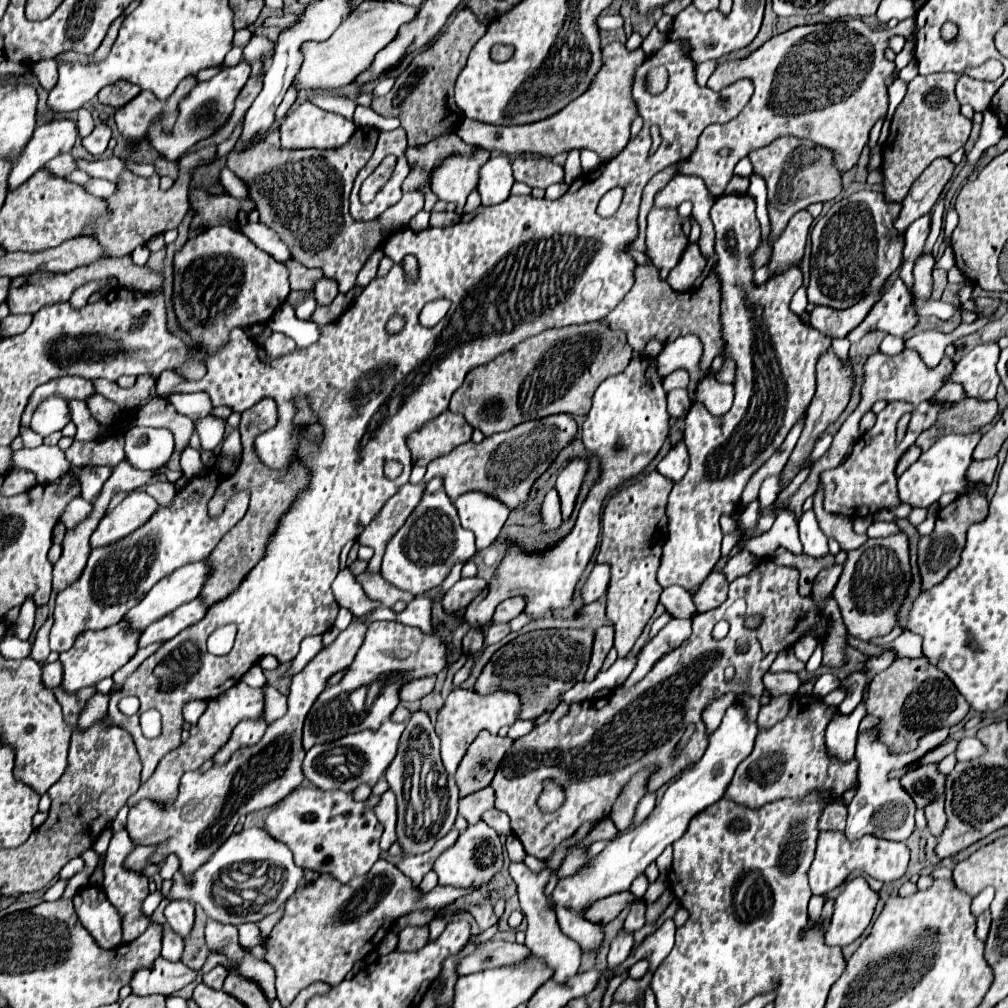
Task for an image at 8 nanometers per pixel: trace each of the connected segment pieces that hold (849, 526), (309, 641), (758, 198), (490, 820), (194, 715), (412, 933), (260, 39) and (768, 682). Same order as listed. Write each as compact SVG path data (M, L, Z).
M819 482L817 492L813 494L813 508L817 514L819 528L825 532L827 538L835 538L843 550L854 550L862 546L867 540L867 534L858 535L853 530L853 522L846 516L835 516L823 510L823 488Z
M315 635L311 638L305 638L301 642L299 654L297 658L293 660L293 666L291 670L288 670L285 676L293 677L301 668L304 668L312 658L314 658L317 653L322 649L322 636Z
M754 172L751 174L750 185L747 193L756 202L756 216L759 220L761 227L761 239L767 241L770 234L770 220L767 211L767 187L763 178L756 175Z
M497 808L487 810L487 812L483 814L483 820L485 820L491 828L495 828L501 836L504 836L505 838L511 836L511 824L509 824L509 816L507 816L505 812L501 812L501 810L497 810Z
M193 700L193 702L189 702L189 704L183 708L183 718L185 718L185 722L196 725L199 716L205 712L205 708L207 708L207 702L205 702L205 700Z
M407 926L399 934L397 952L417 952L421 946L427 944L429 928L427 926Z
M253 34L251 42L247 44L247 48L245 48L245 52L243 52L243 58L245 58L245 60L251 64L251 68L253 68L251 78L261 76L261 72L263 72L263 68L265 68L263 56L269 54L269 52L273 52L273 50L275 50L275 42L271 42L269 38L265 38L265 36L261 36L261 34Z
M765 674L763 676L763 684L767 688L767 692L777 698L783 694L795 694L799 688L799 676L797 674Z

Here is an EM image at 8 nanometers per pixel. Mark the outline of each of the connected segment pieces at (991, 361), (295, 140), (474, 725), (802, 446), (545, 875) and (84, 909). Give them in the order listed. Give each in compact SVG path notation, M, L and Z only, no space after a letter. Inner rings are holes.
M997 342L973 348L955 364L955 370L949 380L963 384L969 398L993 400L999 386L999 374L995 368L999 352L1001 348Z
M309 100L295 108L281 124L283 148L341 148L355 132L355 124L341 114L327 112Z
M455 688L443 708L437 714L437 722L435 722L435 732L441 738L441 760L445 770L453 776L463 754L467 752L469 744L475 740L475 736L479 734L479 730L487 728L491 734L497 734L501 726L511 726L519 720L521 714L521 696L517 696L517 692L509 692L509 690L497 690L493 694L485 694L481 696L475 690L465 690L465 688Z
M833 350L825 352L819 362L817 362L817 392L813 396L813 404L809 404L809 412L807 412L807 420L805 420L805 428L801 432L801 438L787 462L787 466L781 472L781 486L785 488L801 470L801 466L809 460L813 446L817 442L817 438L839 418L839 414L845 410L847 402L849 402L849 392L851 392L851 366L843 366L839 362L839 358L833 354Z
M511 862L509 864L509 874L511 878L515 880L517 884L517 892L519 892L519 902L521 902L521 910L523 914L527 916L529 920L529 926L527 926L527 940L525 944L531 948L531 952L545 960L545 964L553 970L553 976L551 980L557 980L559 984L565 984L565 980L569 980L569 976L575 976L577 970L579 970L579 964L581 964L581 948L575 940L571 940L569 936L565 936L557 924L557 918L555 918L555 912L551 908L551 902L547 900L545 896L545 886L549 882L549 878L553 874L557 874L557 870L541 870L537 874L533 874L523 862Z
M85 886L73 896L73 906L79 922L89 930L101 948L115 948L121 944L121 914L109 902L103 888Z

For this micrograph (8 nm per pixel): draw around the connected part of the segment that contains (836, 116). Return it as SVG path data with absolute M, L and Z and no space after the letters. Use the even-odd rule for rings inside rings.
M861 18L851 20L833 20L827 24L813 24L813 26L795 26L783 34L777 34L769 38L763 46L759 46L755 52L751 52L745 58L725 60L719 62L715 72L709 78L709 88L721 90L723 86L747 76L755 82L755 94L749 100L749 104L741 110L737 118L733 118L727 124L713 124L703 130L699 136L697 150L683 162L679 162L679 174L697 174L701 177L713 197L724 194L727 182L733 176L735 164L747 156L755 148L763 148L771 144L773 140L781 136L795 136L811 140L817 146L823 146L833 152L833 166L845 174L851 170L859 154L863 152L865 144L869 142L869 132L875 126L879 118L887 114L889 108L889 92L887 92L887 80L895 72L895 62L889 62L883 52L887 48L887 40L893 34L901 34L905 38L915 36L915 18L907 18L899 22L895 28L885 30L871 30ZM721 148L727 148L729 154L725 158L717 156Z

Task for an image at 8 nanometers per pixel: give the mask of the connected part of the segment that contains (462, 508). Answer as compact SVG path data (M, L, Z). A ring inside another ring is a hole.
M465 492L455 500L461 524L477 536L477 550L487 548L501 532L509 508L483 492Z

